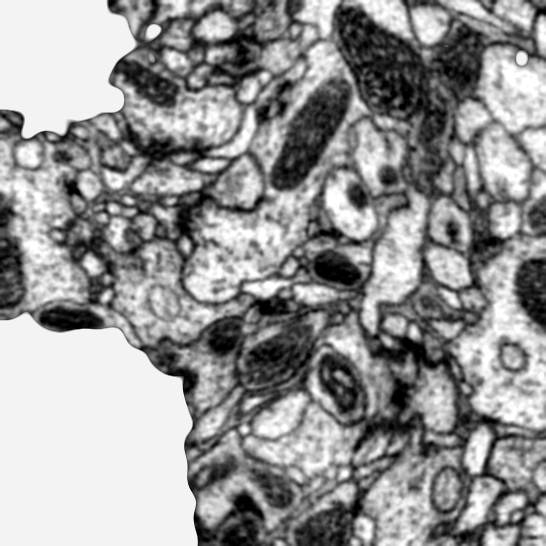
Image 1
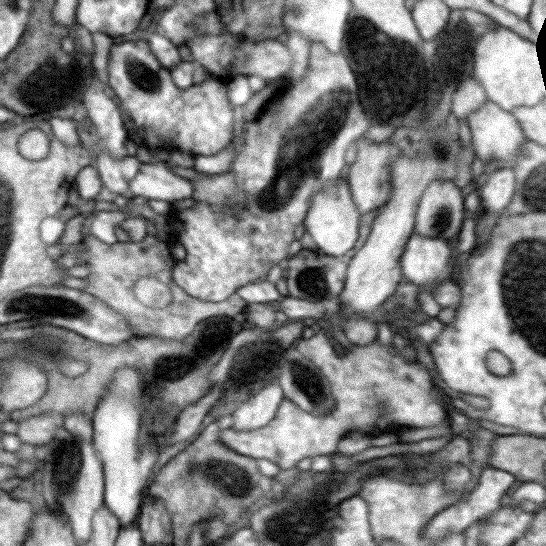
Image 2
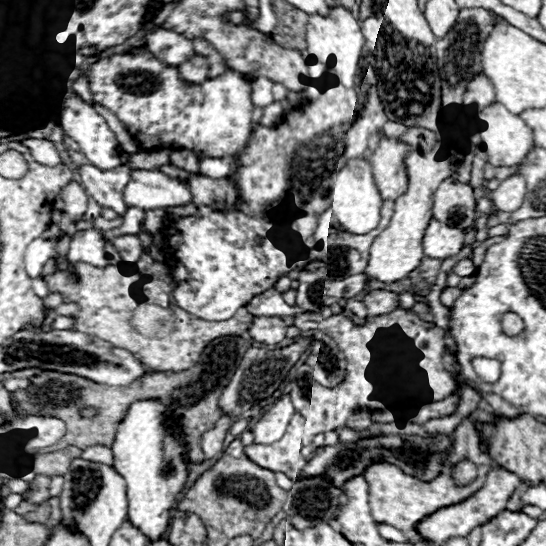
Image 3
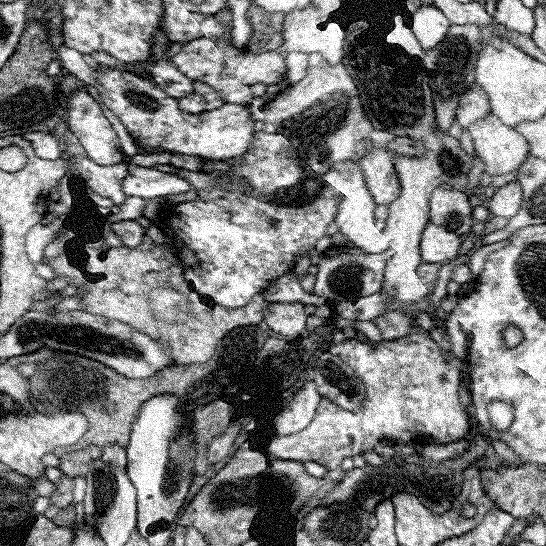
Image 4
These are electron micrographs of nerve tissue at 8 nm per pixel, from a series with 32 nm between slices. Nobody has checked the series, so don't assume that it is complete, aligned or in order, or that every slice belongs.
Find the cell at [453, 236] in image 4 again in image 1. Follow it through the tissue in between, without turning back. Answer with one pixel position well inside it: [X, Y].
[448, 267]

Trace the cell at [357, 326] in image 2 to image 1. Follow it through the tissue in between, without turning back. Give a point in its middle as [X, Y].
[393, 325]

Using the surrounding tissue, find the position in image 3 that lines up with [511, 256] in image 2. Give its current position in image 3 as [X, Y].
[525, 245]

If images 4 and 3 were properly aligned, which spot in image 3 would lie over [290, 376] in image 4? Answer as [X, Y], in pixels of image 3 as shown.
[269, 385]

